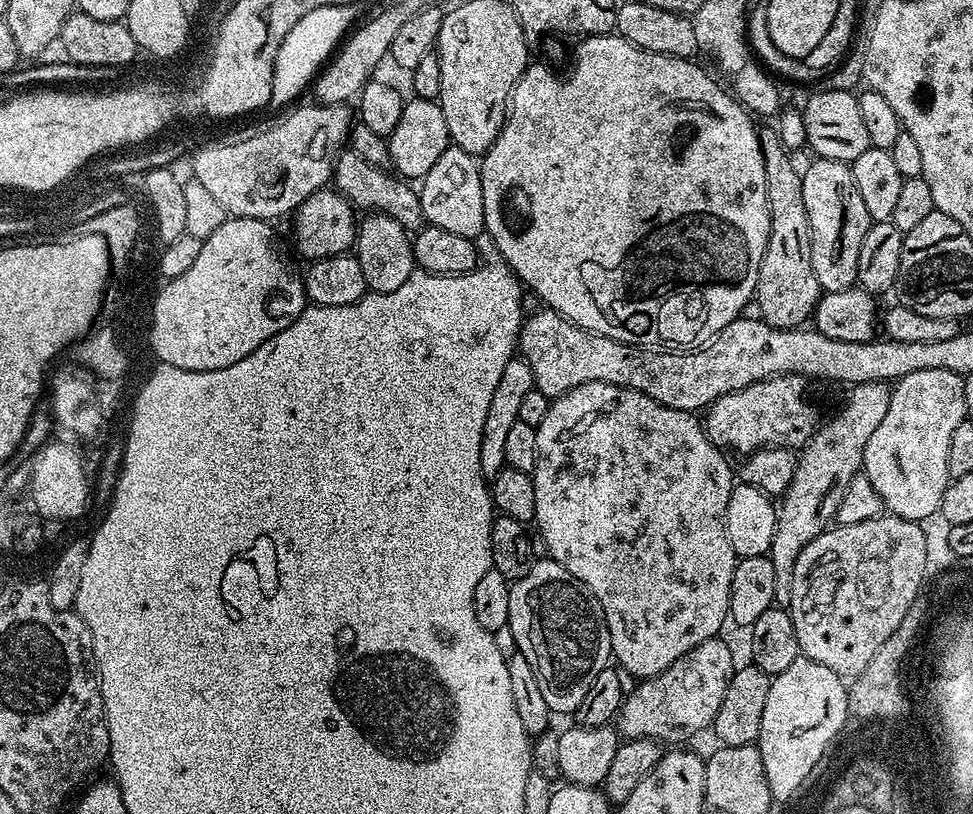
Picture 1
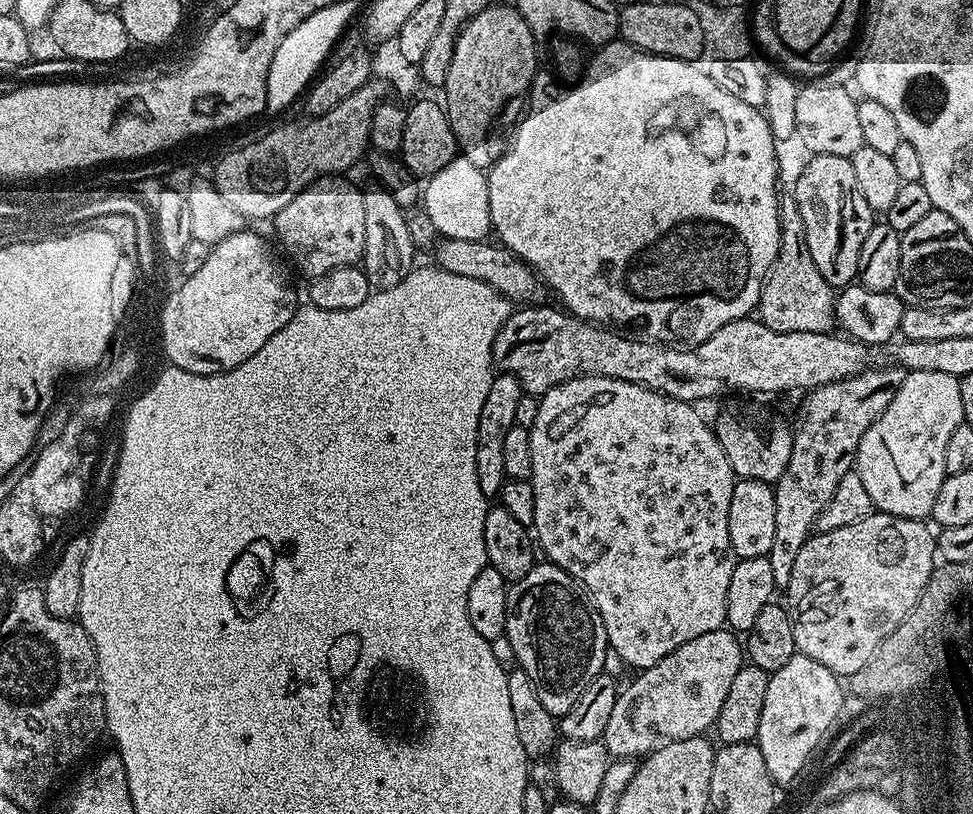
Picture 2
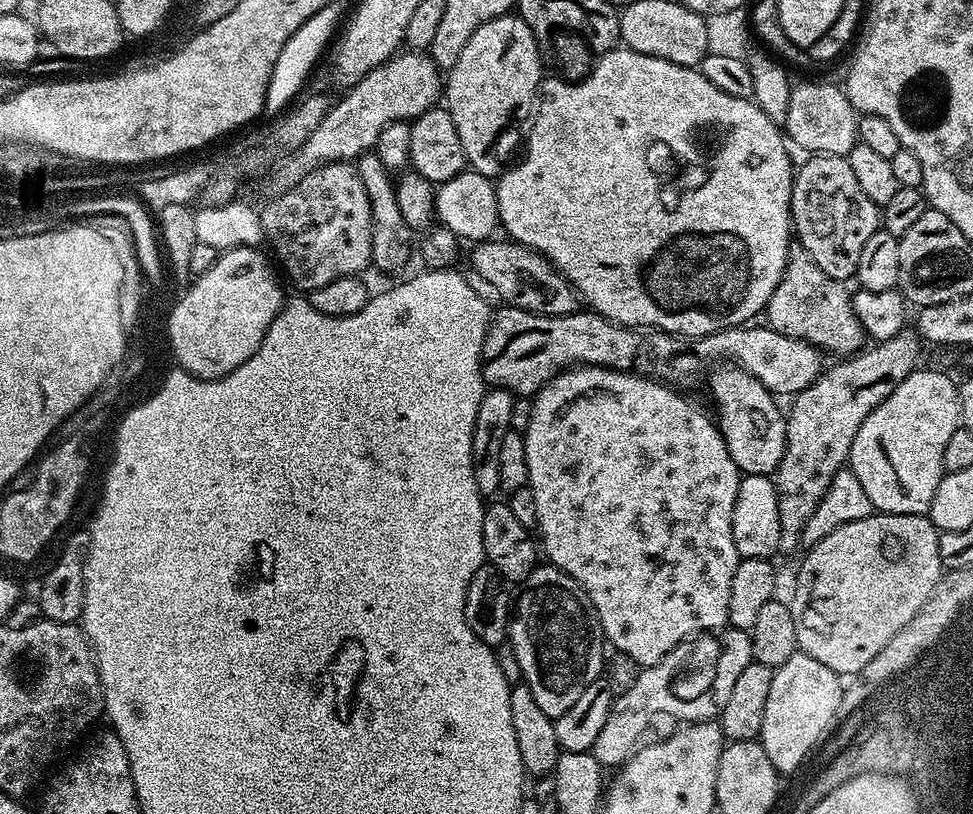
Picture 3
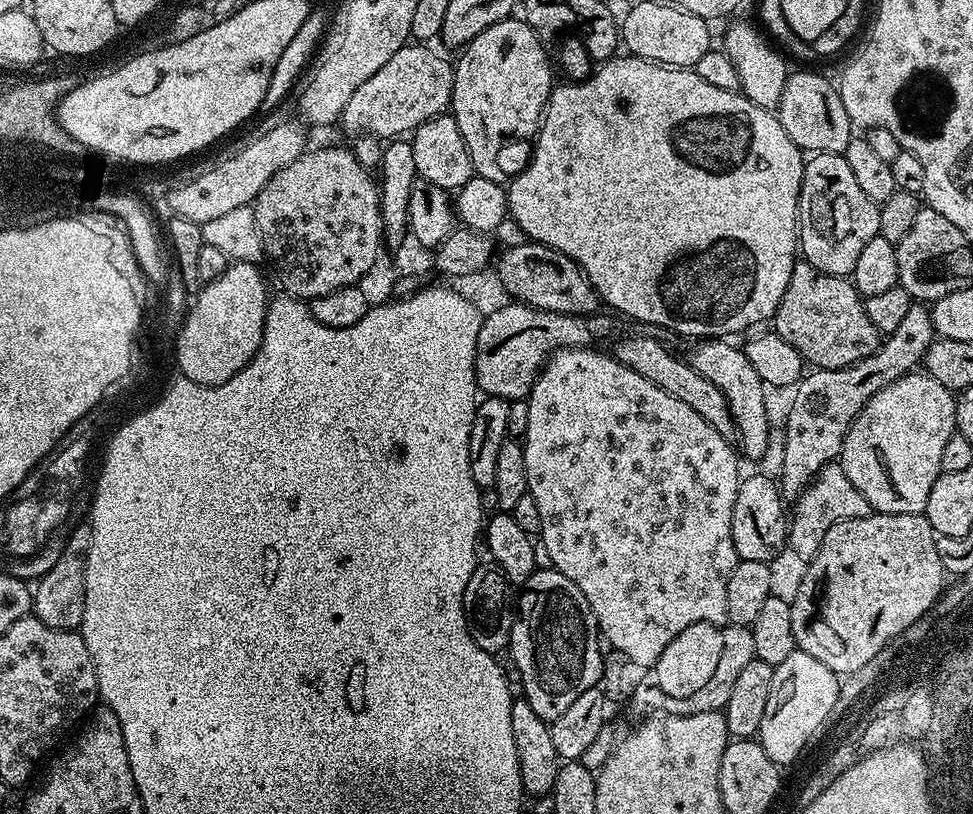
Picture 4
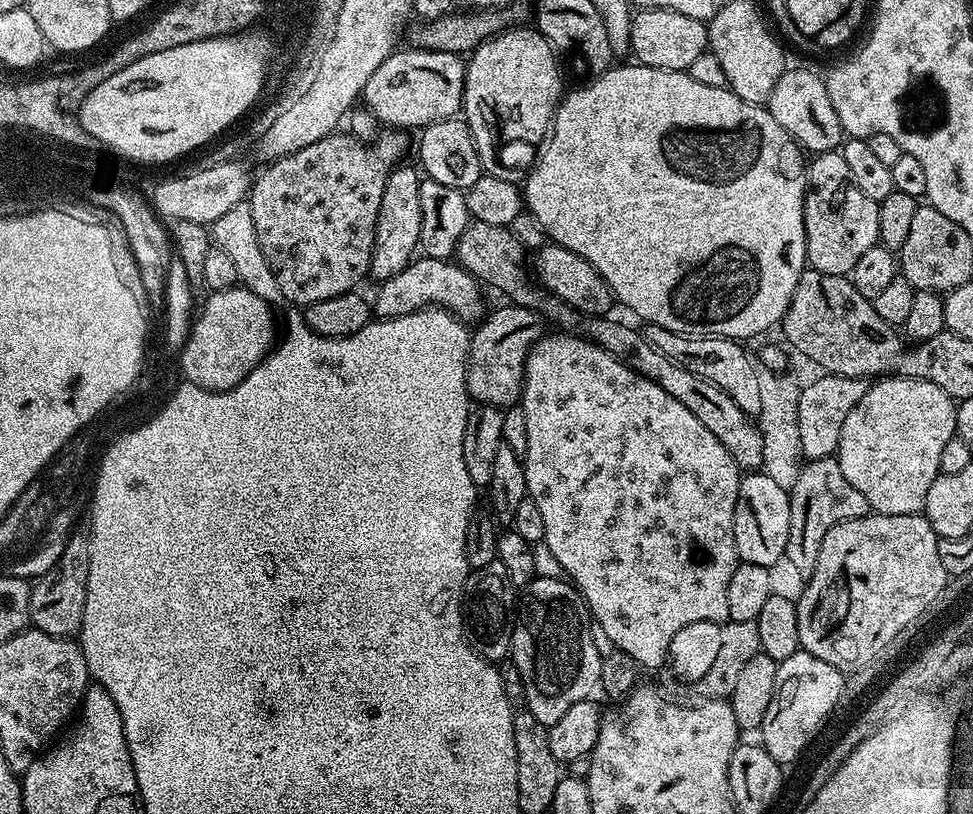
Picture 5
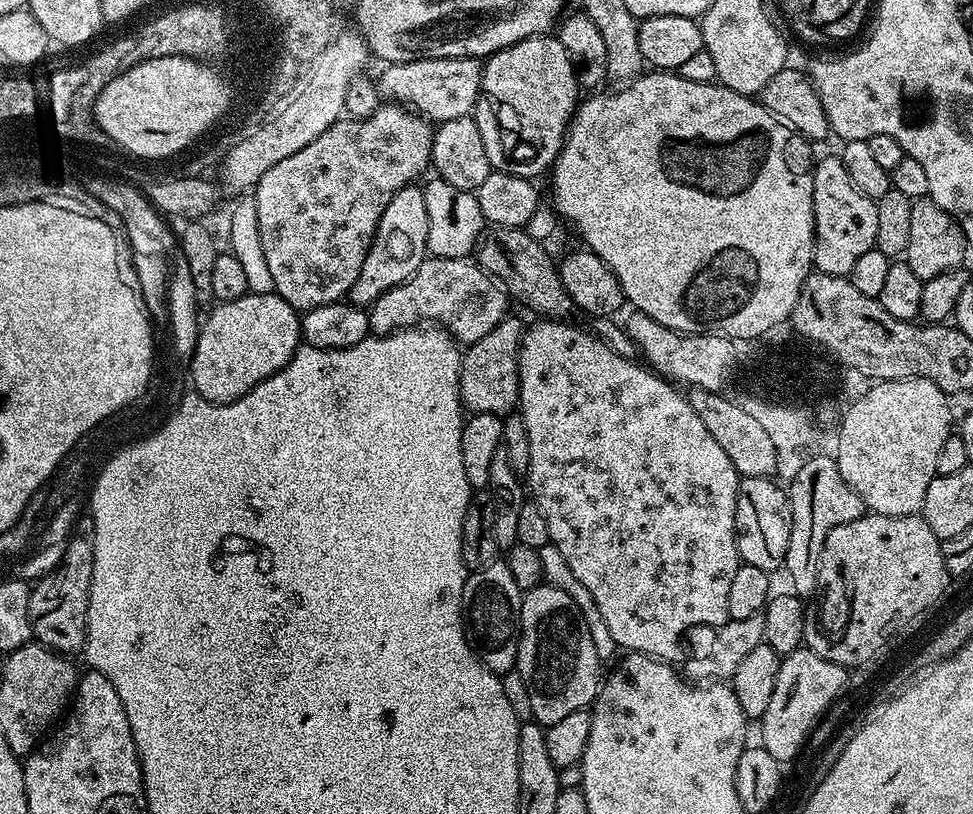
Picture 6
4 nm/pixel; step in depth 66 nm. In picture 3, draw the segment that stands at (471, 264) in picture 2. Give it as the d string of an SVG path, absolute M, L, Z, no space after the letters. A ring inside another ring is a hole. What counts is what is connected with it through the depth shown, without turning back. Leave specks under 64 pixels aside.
M489 238L477 243L472 268L504 299L509 308L521 308L540 316L569 316L578 308L578 293L570 281L544 257L511 238ZM577 300L577 304L576 304Z

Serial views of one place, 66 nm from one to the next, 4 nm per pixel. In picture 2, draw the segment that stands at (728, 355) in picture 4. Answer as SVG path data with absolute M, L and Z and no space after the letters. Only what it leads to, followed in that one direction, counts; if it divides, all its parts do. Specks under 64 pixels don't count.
M724 408L714 419L714 431L736 477L771 485L782 478L792 453L793 429L790 424L788 428L786 421L776 416L768 416L765 420L756 416L751 420L740 408Z

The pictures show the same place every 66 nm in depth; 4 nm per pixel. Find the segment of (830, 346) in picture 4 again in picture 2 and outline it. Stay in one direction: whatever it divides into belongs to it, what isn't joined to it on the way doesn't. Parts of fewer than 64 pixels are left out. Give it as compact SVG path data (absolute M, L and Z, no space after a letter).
M792 194L780 197L780 245L776 261L772 263L762 286L758 319L766 326L770 326L770 330L779 332L832 332L837 327L836 292L832 285L826 282L826 278L818 274L818 266L814 266L814 258L810 258L810 246L806 246L806 230L798 214L798 202Z

